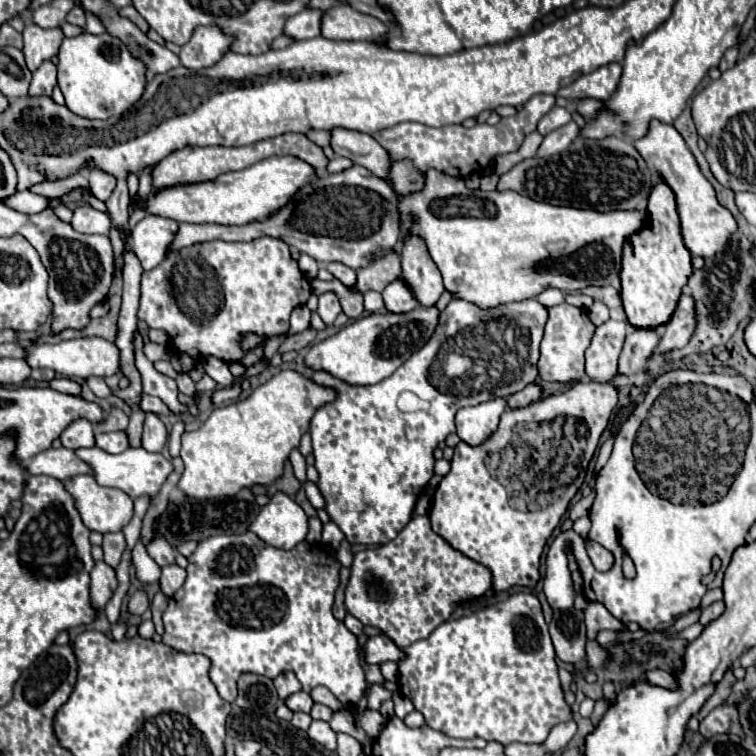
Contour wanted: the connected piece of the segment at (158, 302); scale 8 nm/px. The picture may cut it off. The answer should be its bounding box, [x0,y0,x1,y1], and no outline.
[137,237,311,367]

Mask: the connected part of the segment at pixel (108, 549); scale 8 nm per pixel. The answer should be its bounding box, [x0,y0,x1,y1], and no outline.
[103,533,127,569]

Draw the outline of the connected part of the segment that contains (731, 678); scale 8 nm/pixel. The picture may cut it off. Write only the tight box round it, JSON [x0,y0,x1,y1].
[697,668,736,721]

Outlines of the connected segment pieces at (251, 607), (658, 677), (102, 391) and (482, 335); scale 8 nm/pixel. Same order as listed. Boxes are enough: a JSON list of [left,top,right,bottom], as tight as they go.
[[163,531,367,705],[647,671,679,691],[87,377,111,397],[309,299,547,545]]

